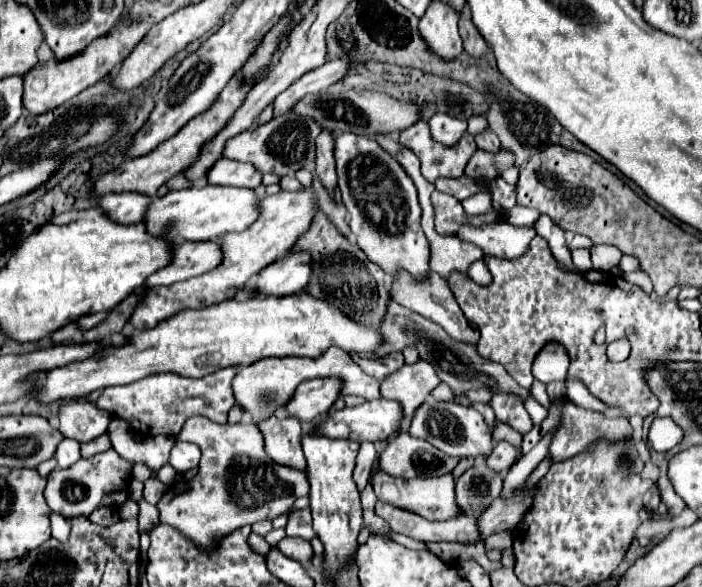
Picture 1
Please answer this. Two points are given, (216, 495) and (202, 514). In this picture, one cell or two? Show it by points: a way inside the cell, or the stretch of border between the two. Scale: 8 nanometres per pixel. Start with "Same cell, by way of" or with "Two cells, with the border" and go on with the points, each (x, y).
Same cell, by way of (209, 505)

